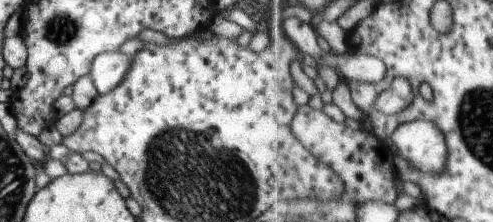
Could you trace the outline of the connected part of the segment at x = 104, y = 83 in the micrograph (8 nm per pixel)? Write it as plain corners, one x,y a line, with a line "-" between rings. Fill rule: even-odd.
118,48
96,55
90,61
87,77
94,83
97,95
112,91
122,81
126,71
130,69
134,55
119,52

